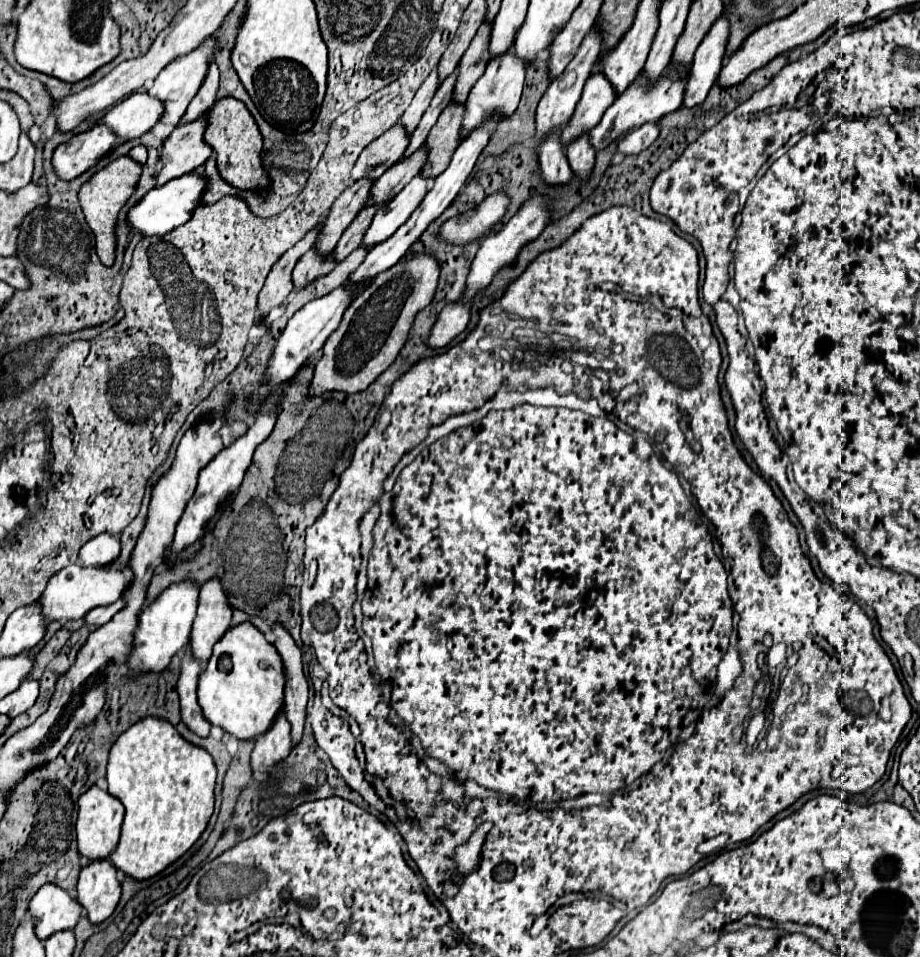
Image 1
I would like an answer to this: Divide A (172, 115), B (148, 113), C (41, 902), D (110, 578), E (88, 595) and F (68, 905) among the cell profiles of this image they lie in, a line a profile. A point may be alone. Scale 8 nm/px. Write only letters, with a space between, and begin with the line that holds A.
A
B
C F
D E

